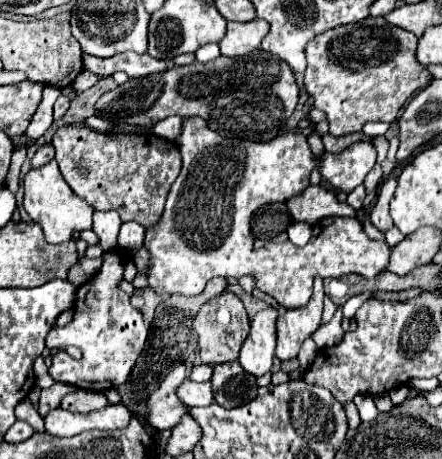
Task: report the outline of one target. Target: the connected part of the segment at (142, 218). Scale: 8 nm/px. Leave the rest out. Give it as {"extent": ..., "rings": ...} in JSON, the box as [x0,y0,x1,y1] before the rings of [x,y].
{"extent":[53,124,181,228],"rings":[[[73,124],[55,132],[53,146],[57,150],[55,160],[59,162],[61,176],[77,196],[87,200],[95,210],[115,210],[123,222],[135,220],[145,228],[161,218],[171,182],[181,170],[177,144],[155,136],[153,132],[103,134],[85,124]]]}

